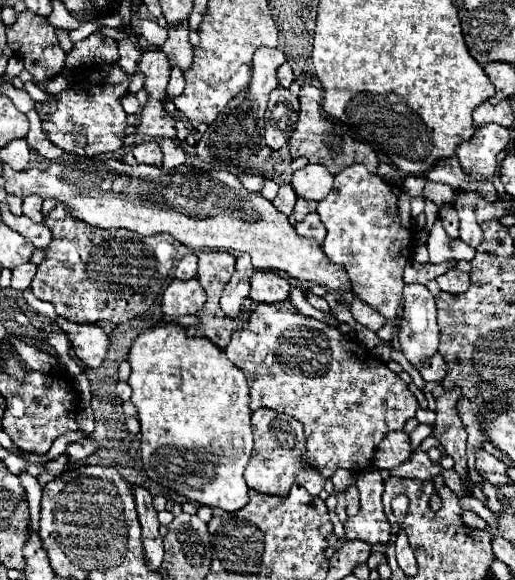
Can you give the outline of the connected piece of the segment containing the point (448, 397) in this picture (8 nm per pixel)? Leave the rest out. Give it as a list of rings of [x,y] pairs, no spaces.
[[[459,388],[447,390],[441,398],[437,398],[437,410],[435,410],[437,422],[433,428],[433,436],[445,446],[447,454],[455,460],[455,472],[461,476],[463,484],[467,484],[467,456],[465,456],[467,432],[455,408],[459,392],[461,392]]]

